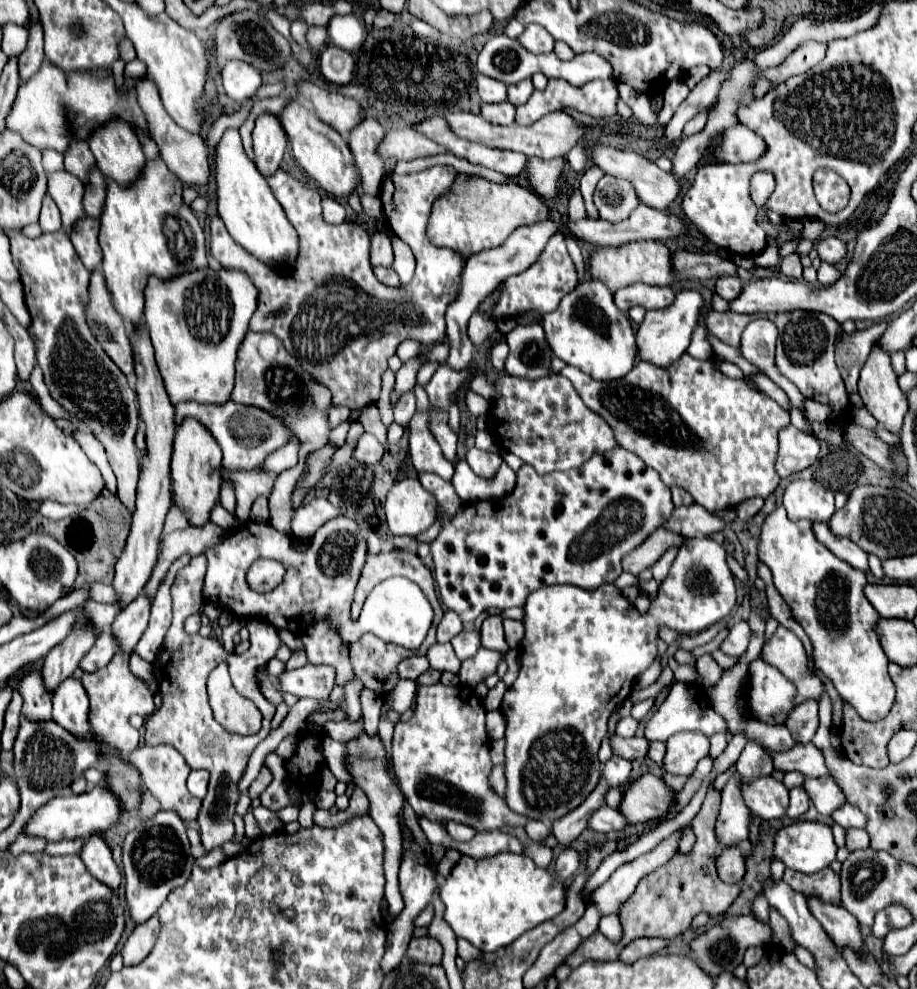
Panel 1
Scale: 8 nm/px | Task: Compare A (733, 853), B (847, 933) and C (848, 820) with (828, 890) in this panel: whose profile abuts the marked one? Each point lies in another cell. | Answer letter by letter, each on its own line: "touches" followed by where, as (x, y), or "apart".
A: apart
B: touches (824, 901)
C: apart

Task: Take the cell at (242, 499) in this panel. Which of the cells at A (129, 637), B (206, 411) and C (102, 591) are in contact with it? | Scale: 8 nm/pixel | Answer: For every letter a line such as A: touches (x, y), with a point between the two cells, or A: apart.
A: apart
B: touches (241, 469)
C: apart

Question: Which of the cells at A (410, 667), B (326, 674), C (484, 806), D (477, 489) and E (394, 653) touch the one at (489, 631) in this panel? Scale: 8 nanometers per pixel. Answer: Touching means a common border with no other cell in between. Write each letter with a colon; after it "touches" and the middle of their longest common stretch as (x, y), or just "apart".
A: apart
B: apart
C: apart
D: apart
E: apart

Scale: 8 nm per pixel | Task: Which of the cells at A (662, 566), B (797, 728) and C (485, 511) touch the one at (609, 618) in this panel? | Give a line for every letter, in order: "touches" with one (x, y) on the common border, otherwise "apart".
A: touches (670, 567)
B: apart
C: touches (566, 584)

